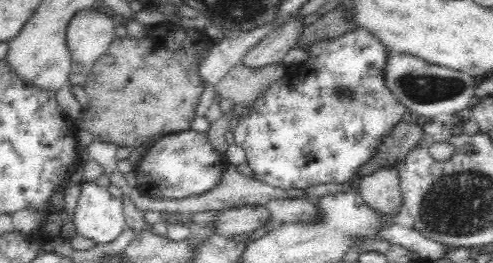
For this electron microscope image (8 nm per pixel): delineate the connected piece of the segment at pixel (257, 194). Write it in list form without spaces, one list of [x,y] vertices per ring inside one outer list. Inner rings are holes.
[[[230,162],[226,164],[226,168],[224,168],[224,172],[222,172],[222,176],[220,176],[220,182],[218,182],[214,188],[210,188],[208,193],[205,193],[204,195],[200,194],[190,196],[184,199],[162,199],[145,195],[140,192],[137,185],[132,182],[130,177],[121,175],[118,172],[115,172],[112,176],[110,176],[110,182],[111,184],[118,186],[122,190],[123,196],[127,196],[129,200],[142,212],[150,210],[161,213],[172,212],[176,214],[187,213],[188,215],[192,215],[203,211],[222,211],[224,209],[230,209],[231,207],[242,208],[242,206],[265,206],[266,202],[273,199],[295,197],[306,199],[304,189],[284,190],[271,187],[262,181],[258,181],[238,173],[236,165],[233,165]]]

